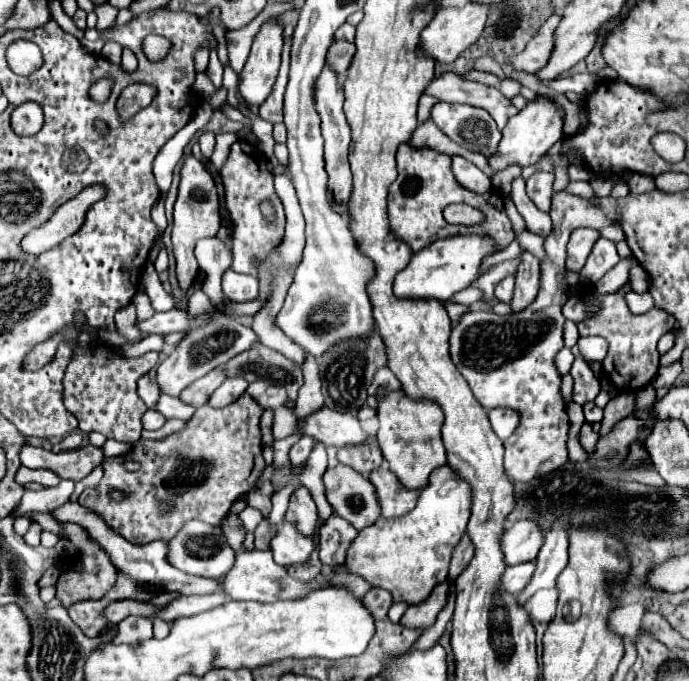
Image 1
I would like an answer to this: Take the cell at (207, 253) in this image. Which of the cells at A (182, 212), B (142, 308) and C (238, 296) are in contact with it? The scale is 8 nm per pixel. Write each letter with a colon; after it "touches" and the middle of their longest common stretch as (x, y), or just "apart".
A: touches (194, 254)
B: apart
C: touches (220, 282)

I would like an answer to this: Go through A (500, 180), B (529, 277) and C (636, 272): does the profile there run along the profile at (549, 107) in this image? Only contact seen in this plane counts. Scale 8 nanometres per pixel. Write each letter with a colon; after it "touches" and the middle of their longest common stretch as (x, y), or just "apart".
A: touches (509, 166)
B: apart
C: apart

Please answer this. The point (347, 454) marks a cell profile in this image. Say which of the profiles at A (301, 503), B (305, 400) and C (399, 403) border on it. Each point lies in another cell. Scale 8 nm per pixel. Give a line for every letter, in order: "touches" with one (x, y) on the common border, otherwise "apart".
A: apart
B: apart
C: touches (381, 454)

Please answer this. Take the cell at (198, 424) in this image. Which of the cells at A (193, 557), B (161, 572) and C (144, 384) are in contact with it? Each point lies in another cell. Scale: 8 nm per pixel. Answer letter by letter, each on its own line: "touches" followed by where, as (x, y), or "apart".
A: touches (194, 519)
B: touches (116, 530)
C: apart

